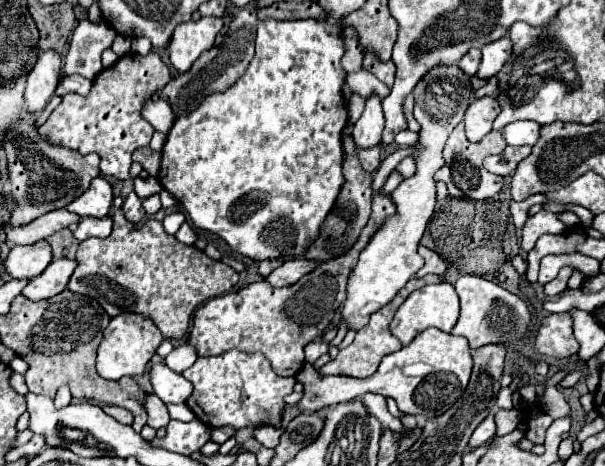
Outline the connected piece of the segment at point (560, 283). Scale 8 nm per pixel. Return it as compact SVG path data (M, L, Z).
M562 268L560 274L558 274L558 278L552 280L552 282L548 282L548 284L544 286L546 296L556 296L556 294L564 292L566 286L568 286L568 278L570 278L570 274L572 274L572 268Z

